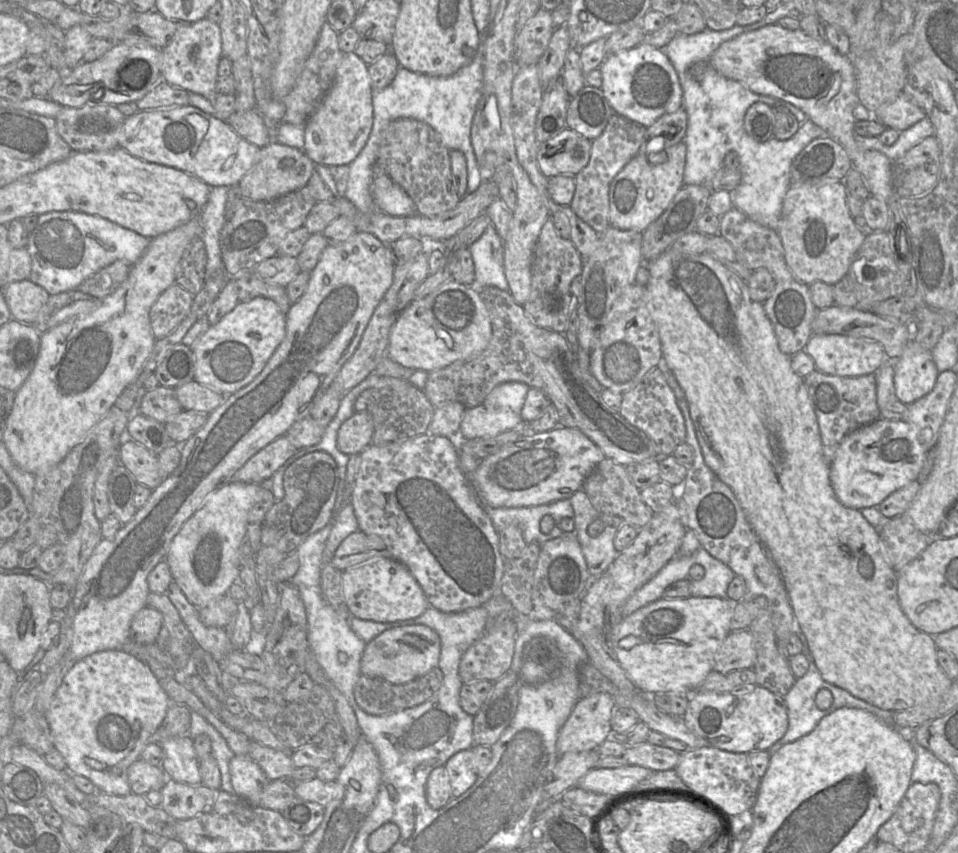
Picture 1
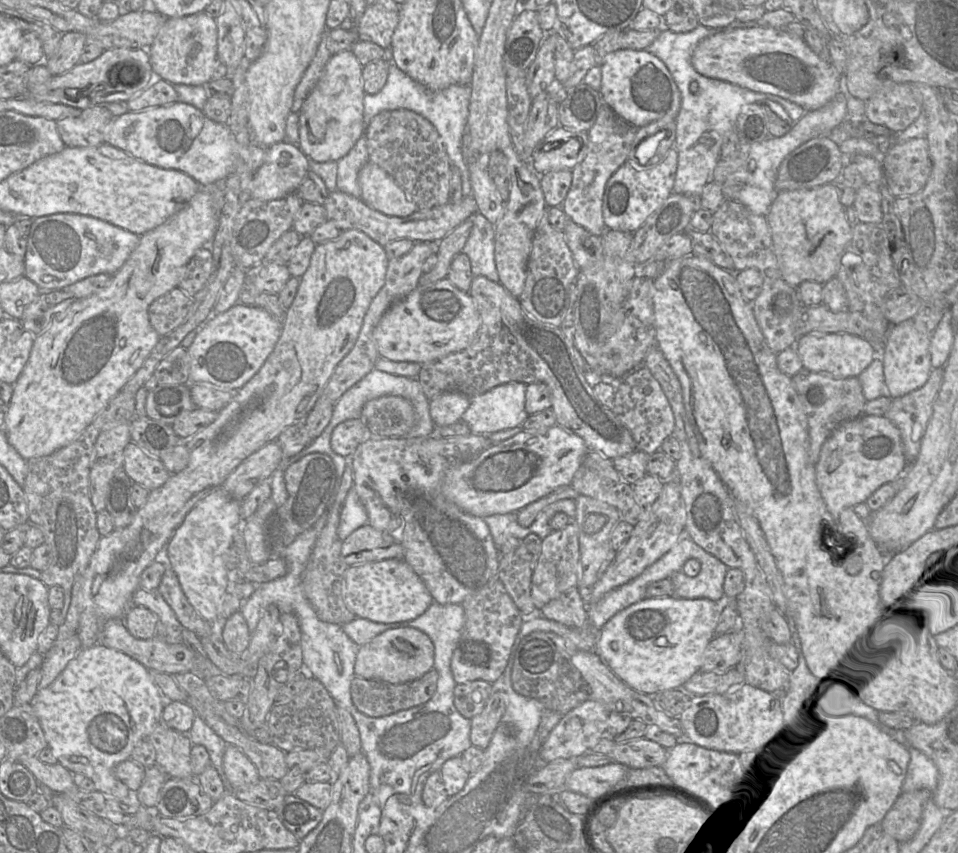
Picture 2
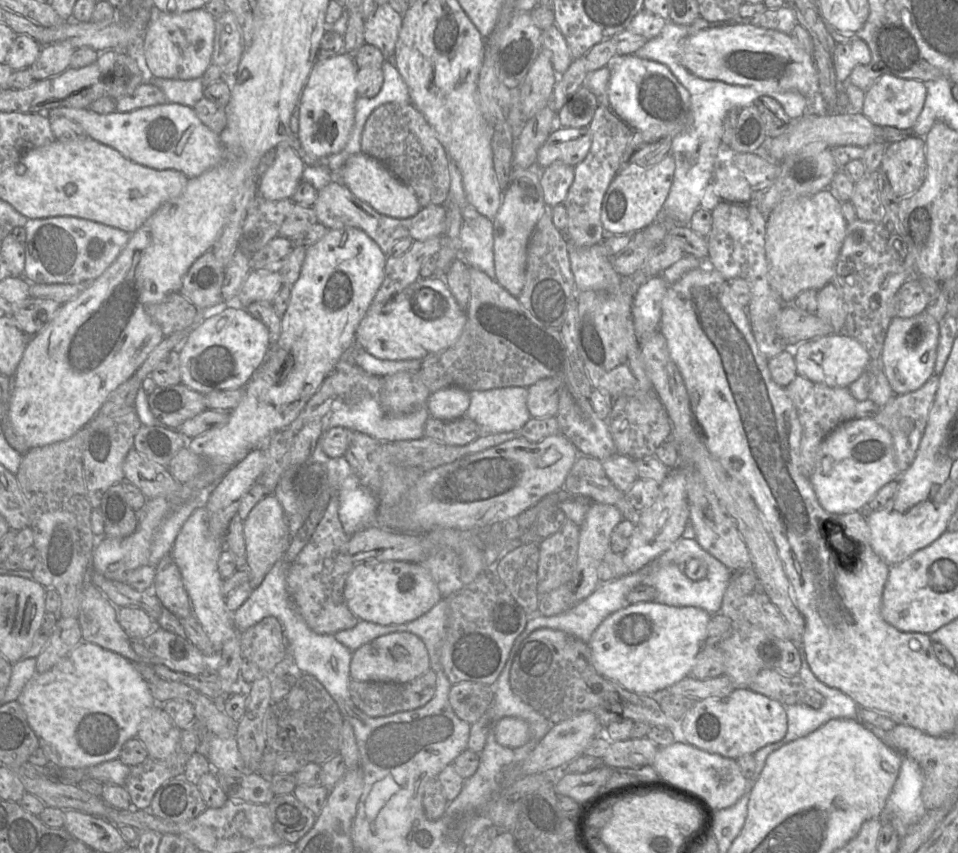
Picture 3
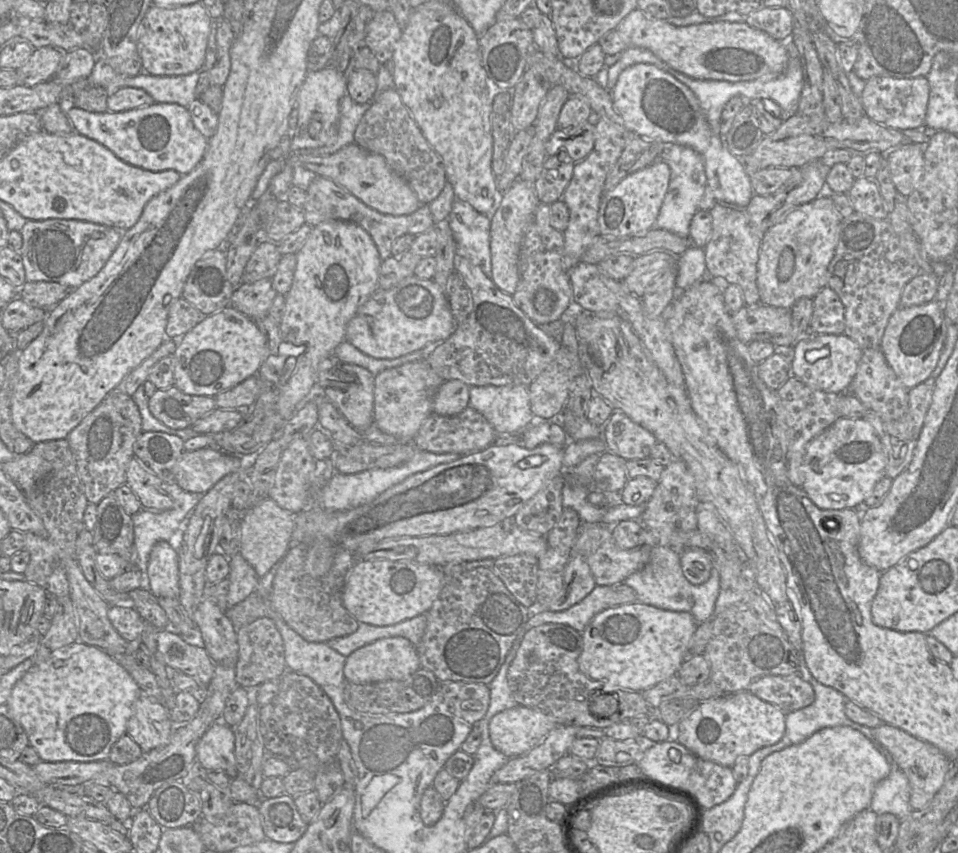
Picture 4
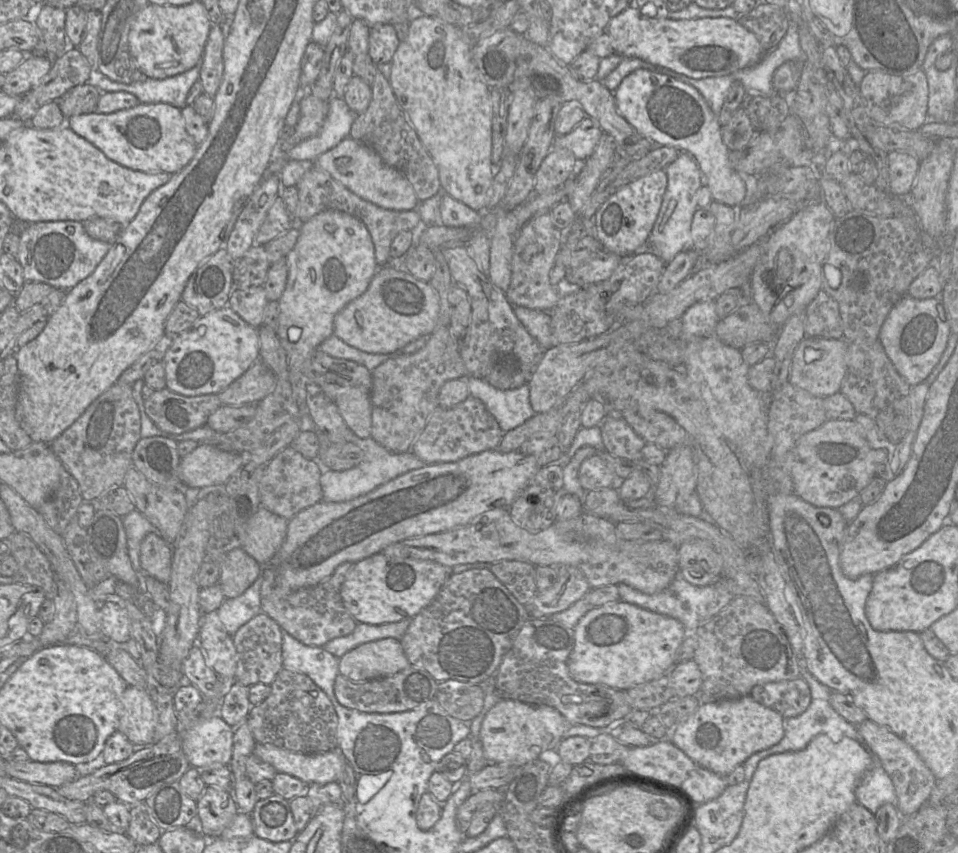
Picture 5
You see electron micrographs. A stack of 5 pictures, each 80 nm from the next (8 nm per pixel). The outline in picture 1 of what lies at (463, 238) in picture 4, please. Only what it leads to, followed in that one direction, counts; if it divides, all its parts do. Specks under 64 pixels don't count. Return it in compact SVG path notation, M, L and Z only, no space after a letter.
M490 224L483 234L468 247L474 263L474 286L497 287L509 291L504 273L503 241Z

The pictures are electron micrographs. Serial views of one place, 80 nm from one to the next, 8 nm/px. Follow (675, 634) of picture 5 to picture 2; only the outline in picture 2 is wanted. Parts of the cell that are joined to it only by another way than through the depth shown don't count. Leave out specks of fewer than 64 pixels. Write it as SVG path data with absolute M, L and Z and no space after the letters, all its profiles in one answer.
M674 597L643 599L614 615L599 630L595 653L632 689L646 694L682 689L700 671L706 647L715 637L723 605L709 599L679 599Z

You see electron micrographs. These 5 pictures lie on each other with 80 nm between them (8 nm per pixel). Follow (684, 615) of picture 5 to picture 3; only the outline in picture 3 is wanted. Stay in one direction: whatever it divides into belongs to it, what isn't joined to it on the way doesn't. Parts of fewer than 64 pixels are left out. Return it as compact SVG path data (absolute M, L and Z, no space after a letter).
M680 537L675 542L675 545L682 545L682 550L677 554L680 555L678 558L682 564L693 558L703 560L707 566L707 574L705 578L693 581L685 575L682 566L675 564L655 566L643 581L644 585L650 585L655 588L656 597L654 601L674 607L698 607L704 609L711 616L719 613L725 591L729 586L731 570L704 550L696 539Z

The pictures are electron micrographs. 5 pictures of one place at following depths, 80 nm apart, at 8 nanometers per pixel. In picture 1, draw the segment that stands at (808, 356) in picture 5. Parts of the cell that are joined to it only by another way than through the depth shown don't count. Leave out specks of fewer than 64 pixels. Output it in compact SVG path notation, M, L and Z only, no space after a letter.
M814 333L808 340L804 351L814 360L816 370L843 377L872 374L883 364L886 358L886 352L878 342L841 334Z

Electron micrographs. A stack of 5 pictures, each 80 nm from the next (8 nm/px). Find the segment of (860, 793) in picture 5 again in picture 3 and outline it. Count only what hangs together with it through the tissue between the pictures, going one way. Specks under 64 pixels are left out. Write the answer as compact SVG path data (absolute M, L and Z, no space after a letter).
M901 754L901 757L898 778L882 813L882 820L889 820L900 837L927 812L921 795L924 784L922 770L906 754Z

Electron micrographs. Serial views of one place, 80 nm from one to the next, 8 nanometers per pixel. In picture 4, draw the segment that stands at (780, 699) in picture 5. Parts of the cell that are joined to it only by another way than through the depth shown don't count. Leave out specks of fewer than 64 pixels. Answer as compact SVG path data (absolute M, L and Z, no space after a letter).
M799 674L793 676L767 675L753 681L751 693L780 708L786 715L811 705L815 700L812 685Z

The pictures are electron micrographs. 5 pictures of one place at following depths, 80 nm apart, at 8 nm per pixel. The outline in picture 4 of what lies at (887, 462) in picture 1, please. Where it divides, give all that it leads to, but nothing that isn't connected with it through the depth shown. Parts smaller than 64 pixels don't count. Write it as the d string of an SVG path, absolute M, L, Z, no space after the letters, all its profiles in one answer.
M840 417L814 437L803 458L802 489L820 509L860 508L876 483L885 477L886 448L873 427L863 418Z

